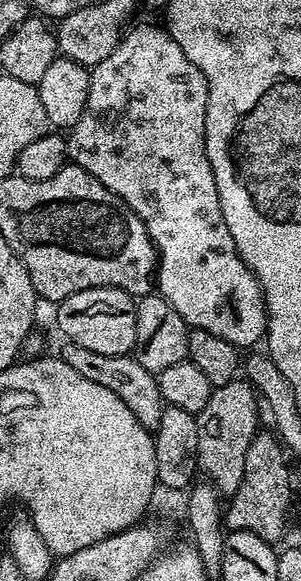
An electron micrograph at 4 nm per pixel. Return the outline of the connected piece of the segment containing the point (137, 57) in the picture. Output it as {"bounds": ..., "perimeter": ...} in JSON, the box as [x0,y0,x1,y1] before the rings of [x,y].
{"bounds":[67,24,268,350],"perimeter":[[[144,24],[141,28],[131,28],[129,27],[119,37],[119,44],[114,52],[91,69],[92,81],[90,82],[90,94],[86,98],[86,110],[82,110],[82,118],[78,118],[78,122],[70,129],[70,135],[67,137],[68,156],[71,163],[77,164],[79,168],[86,170],[94,178],[98,178],[98,182],[102,182],[102,186],[106,186],[106,190],[110,190],[118,198],[122,198],[122,202],[126,206],[130,206],[130,210],[134,210],[134,214],[140,216],[140,221],[146,226],[152,239],[152,245],[156,248],[159,295],[163,296],[166,302],[170,302],[170,306],[174,306],[174,310],[178,310],[178,314],[182,314],[189,329],[197,328],[198,330],[206,330],[206,334],[218,334],[218,338],[226,338],[226,342],[230,342],[236,349],[248,350],[244,348],[258,343],[259,340],[261,343],[265,339],[268,330],[268,306],[264,302],[264,295],[260,289],[260,283],[256,280],[256,275],[248,269],[246,262],[238,254],[234,238],[230,238],[226,218],[222,218],[220,199],[214,182],[214,170],[208,161],[206,142],[204,141],[206,138],[208,83],[202,70],[198,70],[198,66],[194,66],[194,62],[190,62],[190,58],[186,58],[186,54],[182,54],[182,46],[178,46],[178,42],[174,42],[172,35],[163,27],[155,28],[152,24]]]}

